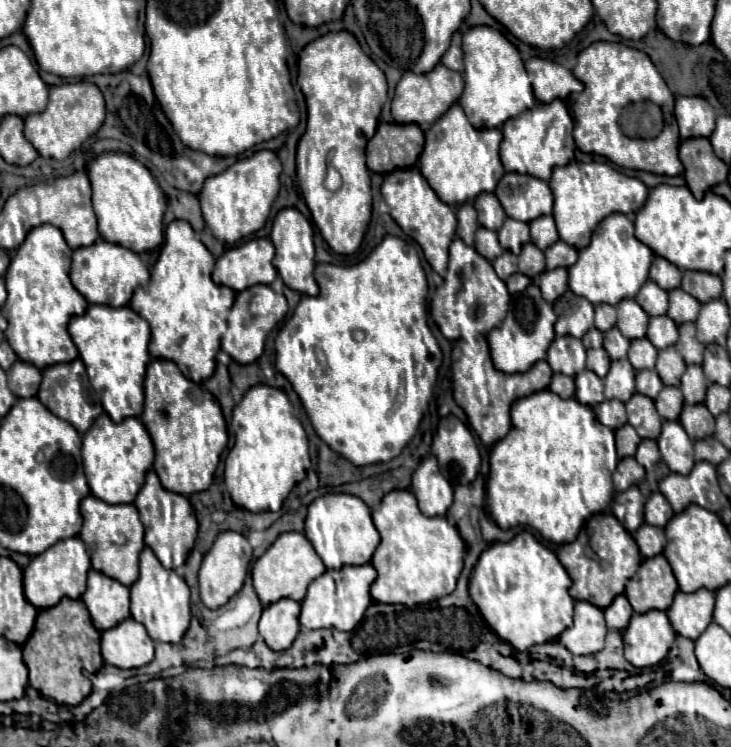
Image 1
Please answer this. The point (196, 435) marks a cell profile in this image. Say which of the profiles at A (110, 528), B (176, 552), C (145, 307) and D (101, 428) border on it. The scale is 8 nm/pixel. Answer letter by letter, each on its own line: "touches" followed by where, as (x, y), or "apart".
A: apart
B: touches (163, 485)
C: touches (179, 368)
D: touches (150, 440)

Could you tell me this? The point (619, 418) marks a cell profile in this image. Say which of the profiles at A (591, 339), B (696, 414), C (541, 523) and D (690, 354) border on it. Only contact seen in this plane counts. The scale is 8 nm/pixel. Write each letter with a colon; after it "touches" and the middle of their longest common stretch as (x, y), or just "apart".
A: apart
B: apart
C: touches (599, 420)
D: apart

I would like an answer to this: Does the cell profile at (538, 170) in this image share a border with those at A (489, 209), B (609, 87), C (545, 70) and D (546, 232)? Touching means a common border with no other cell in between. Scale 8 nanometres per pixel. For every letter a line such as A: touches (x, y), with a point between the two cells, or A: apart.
A: apart
B: touches (572, 123)
C: touches (552, 100)
D: apart

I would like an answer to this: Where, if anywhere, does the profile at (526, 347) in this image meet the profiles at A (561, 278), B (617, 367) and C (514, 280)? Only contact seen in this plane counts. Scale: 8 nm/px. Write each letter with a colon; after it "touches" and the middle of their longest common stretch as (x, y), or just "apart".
A: touches (542, 294)
B: apart
C: touches (523, 291)

